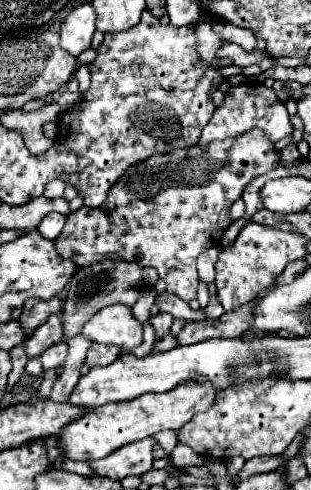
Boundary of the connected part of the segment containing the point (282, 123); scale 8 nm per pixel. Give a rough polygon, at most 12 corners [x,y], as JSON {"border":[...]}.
{"border":[[247,82],[225,96],[199,144],[265,130],[293,132],[273,88]]}

